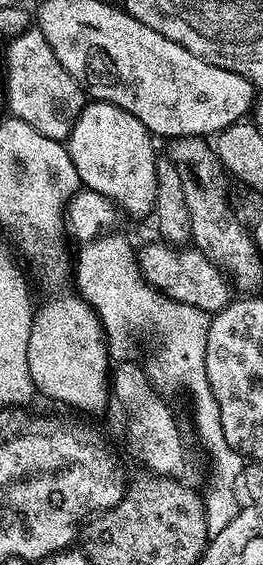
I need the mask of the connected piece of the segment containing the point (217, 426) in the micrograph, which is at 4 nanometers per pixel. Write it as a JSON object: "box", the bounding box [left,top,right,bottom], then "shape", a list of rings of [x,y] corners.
{"box":[72,234,244,537],"shape":[[[118,234],[100,235],[95,240],[85,241],[79,247],[82,249],[79,250],[78,256],[76,252],[76,263],[72,268],[73,283],[78,283],[77,295],[93,306],[94,312],[102,324],[102,331],[106,334],[107,345],[126,344],[133,332],[140,332],[144,329],[154,332],[158,338],[158,345],[154,348],[154,358],[150,365],[145,365],[144,369],[158,392],[167,394],[167,392],[186,391],[190,395],[191,402],[194,403],[194,428],[198,431],[198,436],[202,439],[207,454],[210,455],[210,468],[214,471],[210,476],[210,490],[208,494],[205,493],[204,503],[206,505],[208,534],[210,537],[215,536],[220,534],[220,530],[226,529],[228,522],[232,522],[232,518],[236,518],[239,514],[240,505],[234,501],[234,487],[237,484],[239,487],[240,477],[244,472],[244,457],[236,450],[232,450],[228,446],[227,439],[224,438],[220,420],[220,406],[213,396],[213,390],[209,386],[208,374],[205,372],[205,348],[208,346],[211,313],[199,310],[197,306],[188,306],[184,302],[176,302],[160,290],[152,287],[140,270],[135,245],[130,245],[122,236],[114,235]]]}

